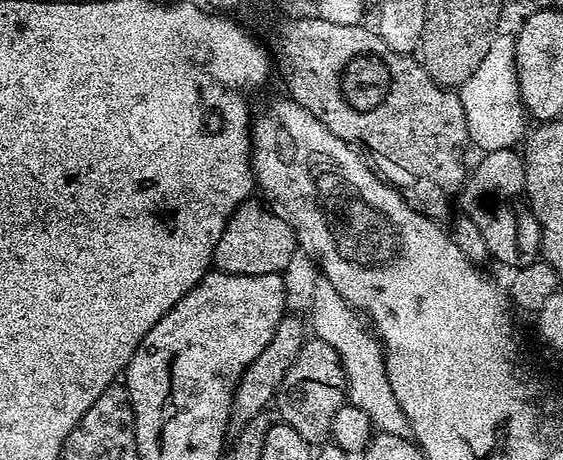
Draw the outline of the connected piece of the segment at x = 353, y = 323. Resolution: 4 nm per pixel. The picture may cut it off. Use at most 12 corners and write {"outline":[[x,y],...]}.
{"outline":[[322,275],[309,329],[341,359],[347,401],[380,433],[411,437],[383,347]]}

